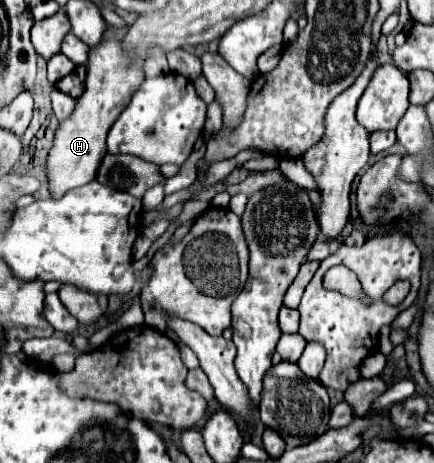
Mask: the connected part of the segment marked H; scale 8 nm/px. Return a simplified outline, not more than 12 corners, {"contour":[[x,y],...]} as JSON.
{"contour":[[113,28],[47,156],[51,198],[95,180],[143,82]]}

